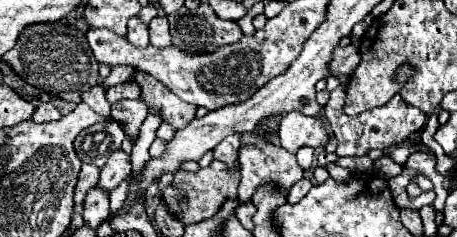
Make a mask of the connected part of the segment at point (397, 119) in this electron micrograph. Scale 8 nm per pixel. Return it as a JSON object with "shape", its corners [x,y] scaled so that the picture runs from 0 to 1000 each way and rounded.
{"shape":[[[742,363],[722,388],[722,422],[709,447],[709,489],[722,515],[722,549],[735,557],[735,591],[740,591],[740,658],[796,658],[810,624],[858,624],[867,608],[880,608],[902,557],[919,549],[932,523],[932,481],[919,473],[915,456],[902,456],[897,439],[888,439],[875,405],[862,405],[849,439],[818,456],[810,473],[796,473],[788,489],[757,489],[751,447],[757,422],[757,376]]]}

